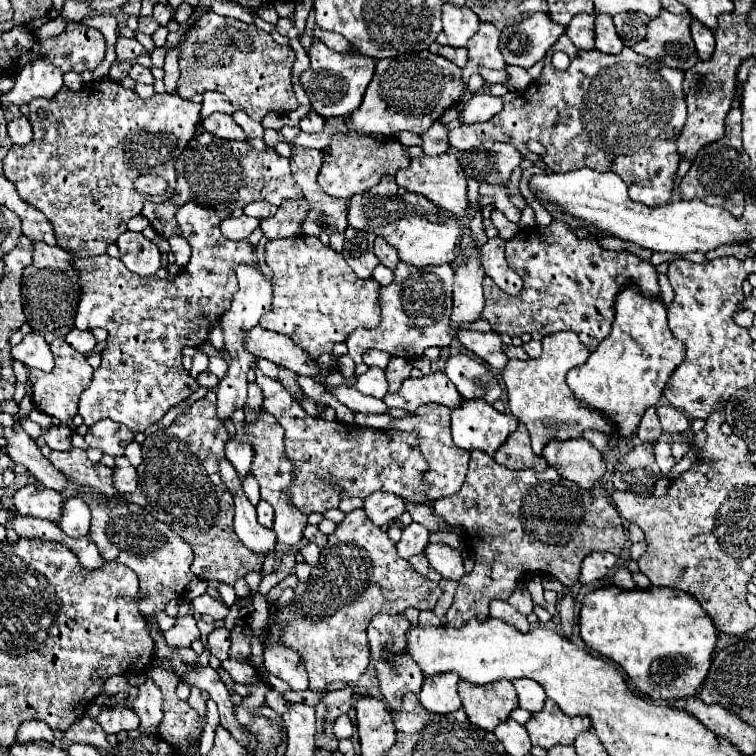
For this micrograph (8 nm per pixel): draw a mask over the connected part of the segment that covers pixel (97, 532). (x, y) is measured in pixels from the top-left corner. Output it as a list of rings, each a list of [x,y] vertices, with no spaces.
[[[78,494],[88,502],[92,510],[92,528],[90,538],[96,542],[100,554],[106,562],[118,562],[136,572],[140,580],[140,614],[154,616],[164,610],[172,598],[180,598],[186,592],[186,586],[194,578],[190,572],[192,550],[190,546],[176,536],[166,524],[158,522],[154,516],[138,508],[136,504],[126,506],[100,506],[92,494]]]

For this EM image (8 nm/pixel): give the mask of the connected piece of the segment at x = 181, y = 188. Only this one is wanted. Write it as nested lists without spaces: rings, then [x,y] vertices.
[[[202,126],[196,128],[194,138],[188,142],[186,150],[176,160],[176,174],[178,174],[176,194],[162,204],[146,202],[142,210],[142,216],[146,216],[152,228],[166,239],[180,234],[174,214],[178,208],[182,208],[182,204],[190,200],[214,208],[214,212],[224,220],[236,208],[244,208],[246,204],[256,200],[266,200],[274,206],[280,206],[284,200],[302,198],[298,184],[292,180],[288,158],[282,158],[276,152],[268,152],[268,150],[256,152],[246,142],[228,142],[216,138],[210,132],[206,132]]]

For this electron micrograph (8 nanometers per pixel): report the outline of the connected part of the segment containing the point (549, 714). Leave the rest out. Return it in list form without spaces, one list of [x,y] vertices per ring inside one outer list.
[[[546,700],[544,708],[524,724],[532,746],[542,746],[550,750],[556,744],[572,744],[574,738],[590,728],[588,716],[568,718],[556,702]]]

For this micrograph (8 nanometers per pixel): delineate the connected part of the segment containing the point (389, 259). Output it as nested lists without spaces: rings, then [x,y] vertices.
[[[376,238],[374,242],[374,254],[378,256],[380,264],[384,264],[386,268],[390,270],[396,270],[396,264],[398,264],[398,252],[384,242],[384,238]]]

